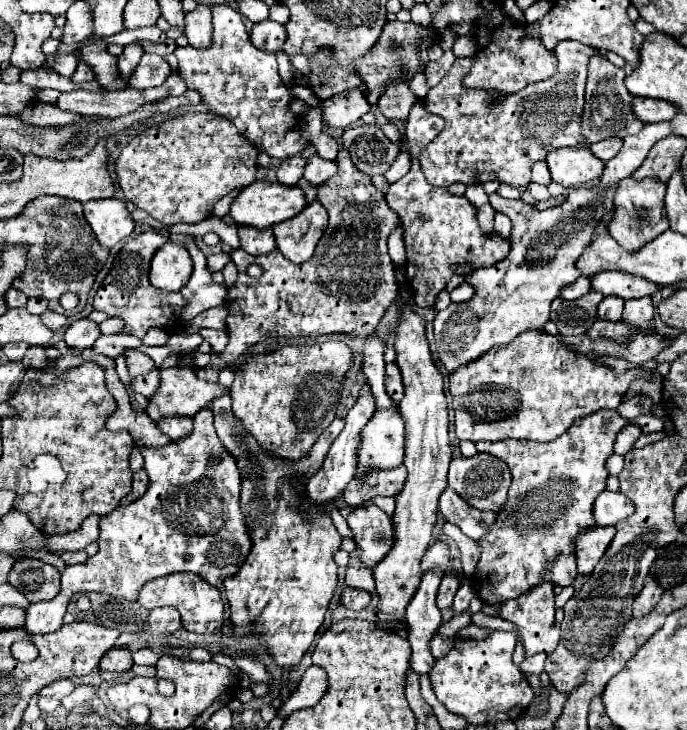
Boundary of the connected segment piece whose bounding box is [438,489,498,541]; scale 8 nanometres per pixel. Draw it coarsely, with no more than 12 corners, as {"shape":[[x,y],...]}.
{"shape":[[452,489],[438,509],[464,535],[480,541],[496,515],[470,507]]}

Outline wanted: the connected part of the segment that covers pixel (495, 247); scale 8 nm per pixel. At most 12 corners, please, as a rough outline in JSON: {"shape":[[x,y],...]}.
{"shape":[[418,99],[412,169],[386,201],[402,221],[414,305],[434,307],[454,275],[506,259],[466,197],[428,185],[420,153],[444,119]]}

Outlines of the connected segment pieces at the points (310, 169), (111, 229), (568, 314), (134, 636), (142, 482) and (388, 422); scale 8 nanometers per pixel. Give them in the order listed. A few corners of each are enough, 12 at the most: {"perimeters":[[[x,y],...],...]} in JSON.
{"perimeters":[[[314,155],[308,159],[304,179],[322,185],[338,171],[336,161]],[[118,199],[84,203],[84,217],[102,247],[134,231]],[[604,295],[556,297],[550,319],[560,335],[582,335],[596,321]],[[171,606],[150,611],[140,631],[124,633],[126,649],[150,647],[162,643],[178,631],[180,613]],[[146,471],[134,473],[132,491],[120,505],[138,501],[148,489]],[[380,409],[364,427],[356,475],[404,459],[404,421]]]}

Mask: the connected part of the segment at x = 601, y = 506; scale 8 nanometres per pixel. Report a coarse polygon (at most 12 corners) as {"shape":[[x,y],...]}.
{"shape":[[602,491],[594,501],[598,525],[616,525],[634,513],[622,493]]}

